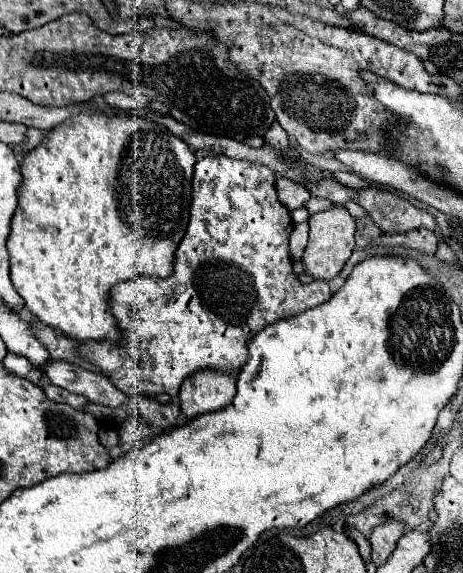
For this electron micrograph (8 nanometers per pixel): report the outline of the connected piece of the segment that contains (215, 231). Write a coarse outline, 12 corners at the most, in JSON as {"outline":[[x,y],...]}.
{"outline":[[194,166],[168,278],[110,288],[122,336],[80,358],[122,392],[240,370],[332,298],[292,270],[276,174]]}

